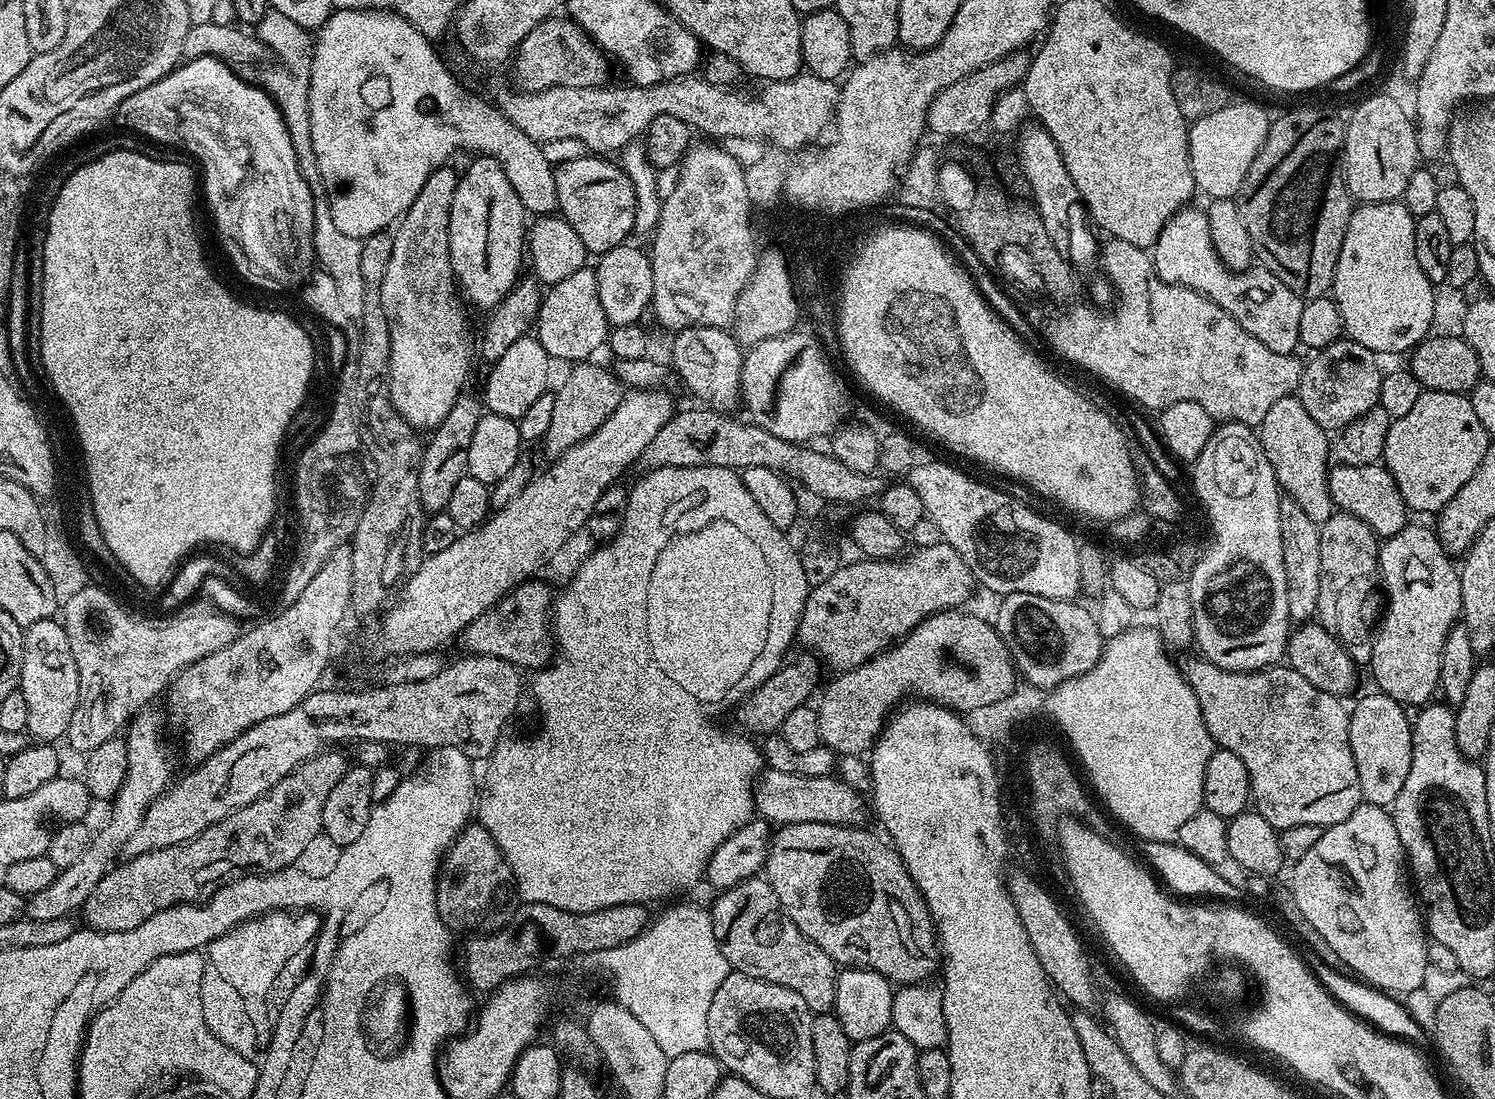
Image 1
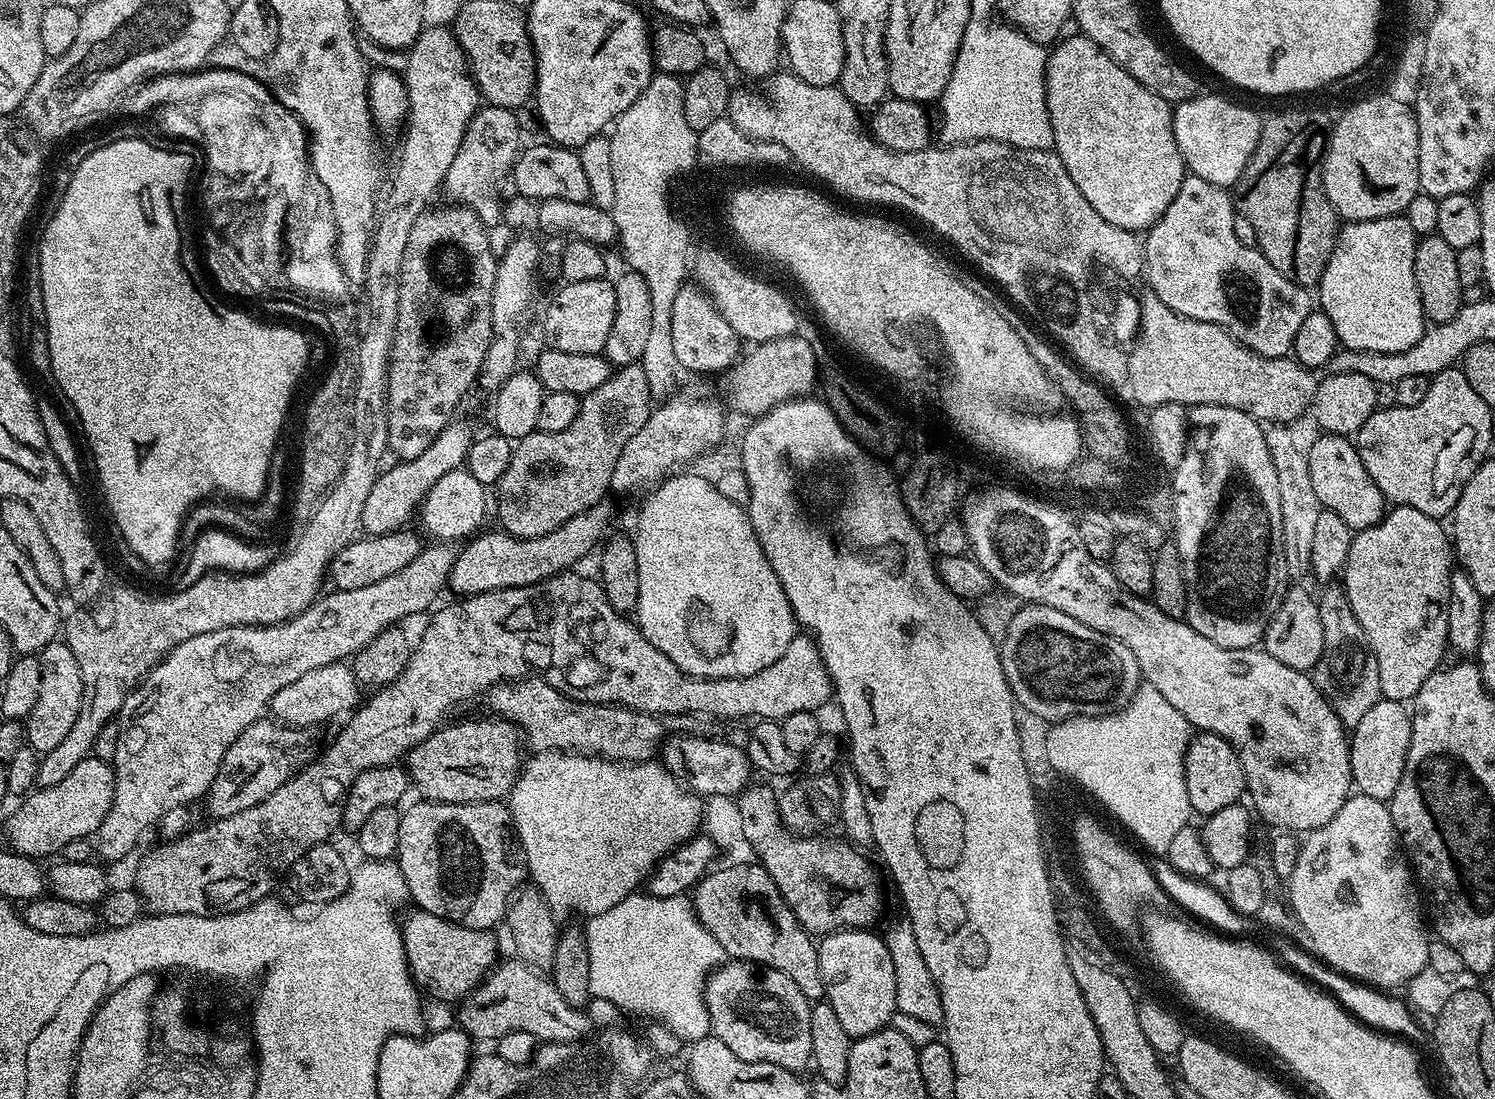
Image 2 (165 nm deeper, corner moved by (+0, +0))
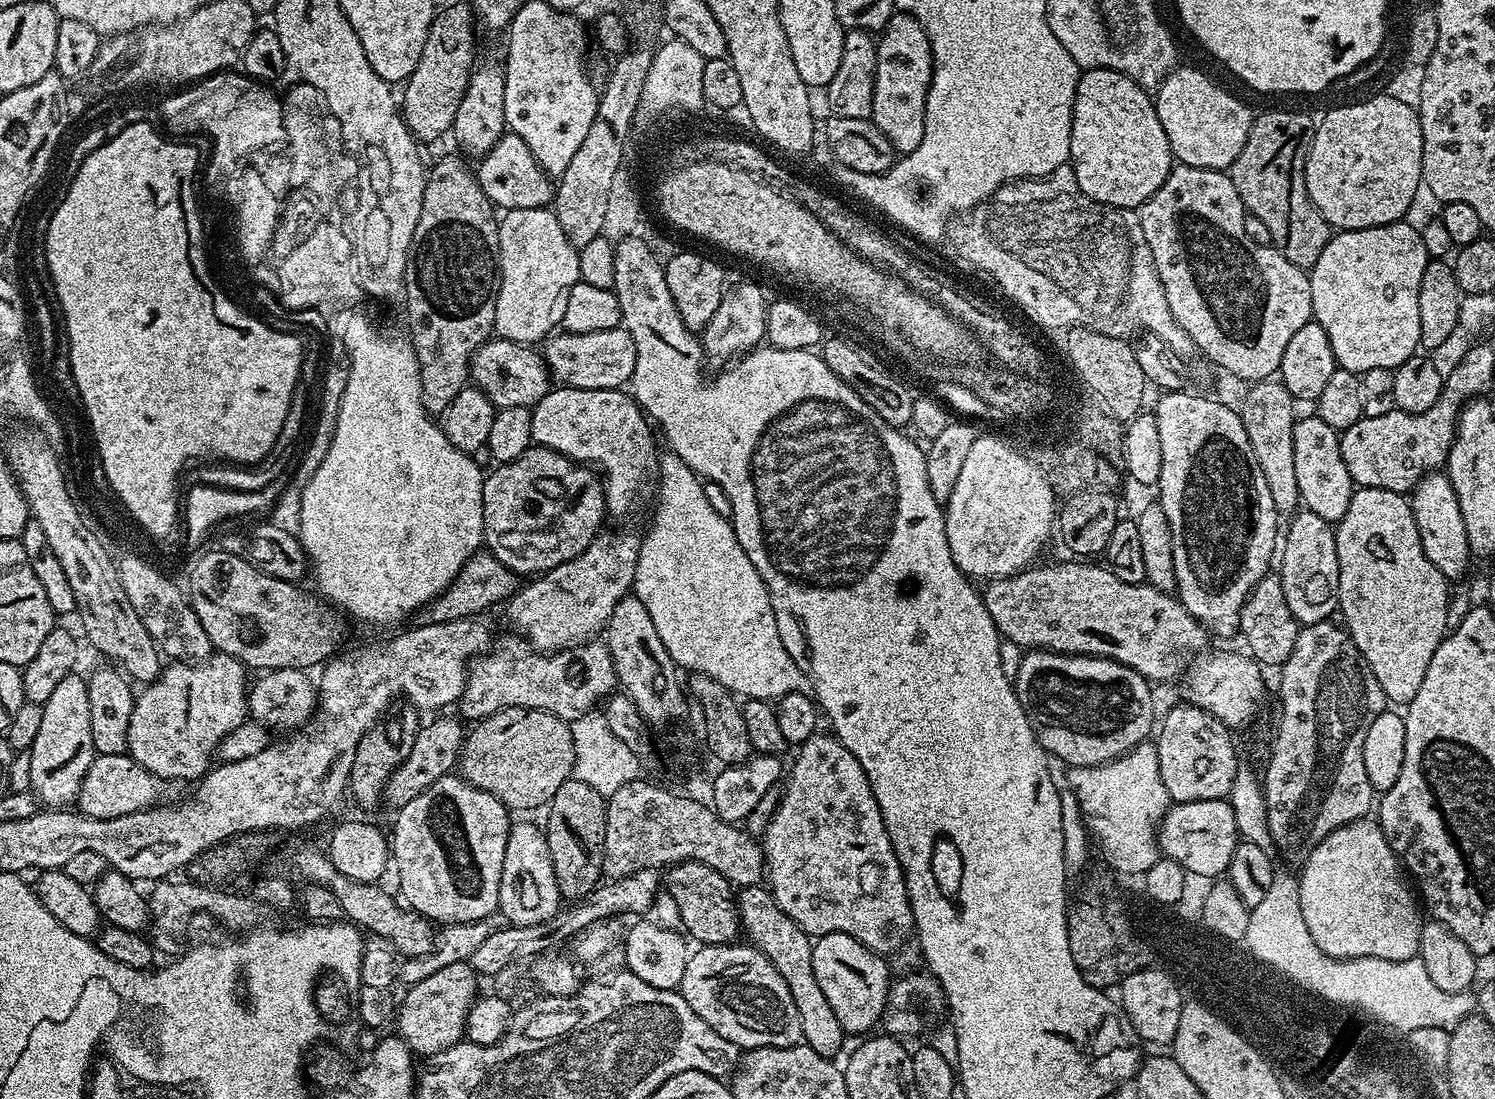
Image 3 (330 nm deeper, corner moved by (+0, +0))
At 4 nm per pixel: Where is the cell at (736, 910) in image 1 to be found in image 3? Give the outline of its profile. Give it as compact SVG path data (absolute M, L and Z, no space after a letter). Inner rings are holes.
M682 861L667 869L662 884L666 892L668 888L673 902L676 903L676 912L684 923L683 931L692 940L696 939L697 945L731 944L741 935L740 915L736 909L734 888L718 870L711 869L702 862Z

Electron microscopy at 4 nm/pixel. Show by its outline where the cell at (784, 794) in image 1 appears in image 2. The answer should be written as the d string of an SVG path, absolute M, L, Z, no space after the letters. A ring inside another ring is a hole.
M672 734L663 741L662 763L685 788L701 798L712 795L739 796L753 779L754 769L748 760L747 751L724 740L711 740L705 734Z

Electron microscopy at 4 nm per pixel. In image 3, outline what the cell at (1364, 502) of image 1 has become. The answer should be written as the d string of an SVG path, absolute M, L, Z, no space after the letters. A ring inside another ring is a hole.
M1315 414L1301 415L1293 426L1295 477L1298 478L1300 501L1305 509L1312 511L1326 523L1335 525L1346 514L1354 485L1346 462L1342 462L1340 437L1337 429L1326 426Z

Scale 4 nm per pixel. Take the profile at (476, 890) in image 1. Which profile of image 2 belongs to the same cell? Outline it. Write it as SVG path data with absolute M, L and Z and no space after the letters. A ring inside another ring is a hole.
M421 799L420 804L412 804L408 809L403 809L400 825L398 826L398 846L394 857L395 863L400 865L402 874L406 878L408 894L413 904L419 911L429 912L443 920L449 920L455 924L461 924L467 928L482 928L485 930L495 929L495 924L505 919L510 901L514 893L521 887L520 879L525 879L526 868L518 855L518 837L512 826L512 813L500 802L486 804L443 804L437 800Z

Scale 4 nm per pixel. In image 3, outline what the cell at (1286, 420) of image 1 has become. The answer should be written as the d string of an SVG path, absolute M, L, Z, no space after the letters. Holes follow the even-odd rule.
M1305 508L1297 511L1290 521L1280 548L1282 558L1278 575L1286 604L1297 623L1314 625L1329 619L1339 605L1336 531L1333 525Z

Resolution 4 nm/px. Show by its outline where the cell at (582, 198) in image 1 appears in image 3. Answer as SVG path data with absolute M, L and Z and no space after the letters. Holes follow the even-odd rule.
M510 130L505 131L498 142L494 142L492 149L479 157L475 165L476 181L482 186L486 198L491 200L497 209L521 210L529 208L547 208L554 200L554 180L547 175L540 163L530 154L530 146L518 138Z

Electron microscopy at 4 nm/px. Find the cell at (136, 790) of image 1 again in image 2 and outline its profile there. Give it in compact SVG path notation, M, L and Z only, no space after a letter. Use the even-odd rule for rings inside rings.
M434 542L433 545L423 547L409 565L404 566L398 574L390 574L386 578L382 578L382 582L374 582L374 586L362 586L358 590L332 590L332 593L321 595L318 599L307 608L302 615L296 616L293 620L285 620L282 624L270 624L267 626L245 626L243 628L223 628L222 630L210 630L210 634L198 634L198 638L186 638L186 642L182 642L178 646L174 646L174 650L169 652L143 680L140 681L137 688L131 692L126 698L126 702L120 707L118 723L120 733L118 734L118 750L114 761L114 771L116 774L116 789L114 790L114 802L110 806L110 810L106 814L106 818L102 822L98 833L98 856L101 861L104 860L120 860L123 856L128 856L136 848L136 843L144 836L144 831L148 827L159 825L162 817L170 810L175 808L183 808L192 806L196 799L207 797L212 791L212 783L218 774L218 770L222 766L222 758L226 754L226 750L230 750L230 746L234 742L234 738L238 738L238 734L242 734L242 730L246 730L246 726L250 726L254 721L261 719L265 715L266 709L271 705L274 694L278 694L278 690L282 690L282 686L290 686L290 682L302 678L302 674L310 674L310 670L318 670L327 664L338 664L347 661L349 658L362 651L362 649L385 629L399 625L402 620L408 616L414 616L424 610L429 611L436 603L436 598L440 592L445 590L449 583L451 570L457 560L459 547L452 542Z

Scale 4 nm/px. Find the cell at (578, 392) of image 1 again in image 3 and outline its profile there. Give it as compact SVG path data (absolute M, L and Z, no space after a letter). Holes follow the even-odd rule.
M533 446L527 448L521 456L514 458L508 464L500 464L491 473L490 471L484 477L484 489L482 490L482 506L484 507L484 544L487 551L496 556L498 562L509 568L516 576L520 578L532 578L537 574L543 574L551 570L554 566L562 566L562 562L570 562L590 546L590 542L601 531L600 523L606 520L606 509L604 507L604 486L599 475L596 476L591 467L585 466L577 461L566 458L549 448Z

